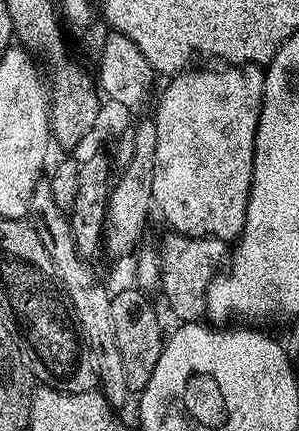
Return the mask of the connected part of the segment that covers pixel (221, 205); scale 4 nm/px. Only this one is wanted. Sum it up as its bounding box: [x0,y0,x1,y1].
[152,65,266,243]

